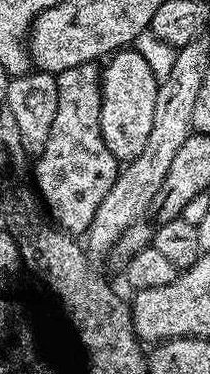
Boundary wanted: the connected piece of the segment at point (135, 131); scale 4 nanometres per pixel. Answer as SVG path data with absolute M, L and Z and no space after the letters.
M133 47L117 50L106 63L106 69L104 65L101 70L102 134L108 143L108 149L119 163L134 161L147 146L148 135L152 135L160 79L154 74L152 67L148 67L148 59L144 59L144 55L140 55Z

